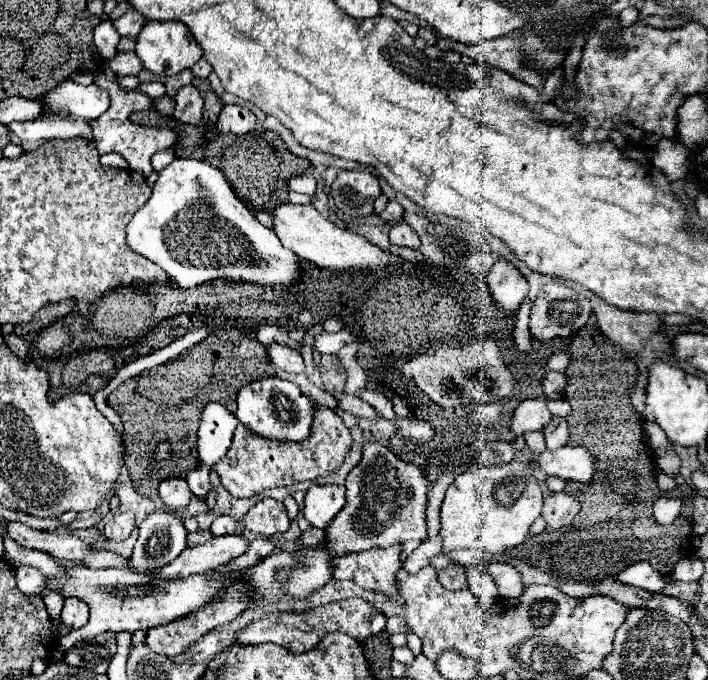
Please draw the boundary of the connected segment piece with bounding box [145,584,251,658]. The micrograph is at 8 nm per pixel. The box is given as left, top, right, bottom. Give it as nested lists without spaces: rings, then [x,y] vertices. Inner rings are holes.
[[[235,584],[233,588],[229,588],[225,592],[223,598],[215,600],[213,604],[207,604],[201,612],[193,612],[193,616],[185,616],[185,620],[175,620],[173,624],[165,624],[161,628],[151,628],[147,632],[147,638],[145,638],[145,644],[151,652],[157,652],[161,656],[167,656],[167,658],[173,658],[181,652],[185,652],[193,642],[197,642],[203,634],[215,630],[217,626],[221,624],[229,624],[235,616],[239,616],[245,608],[249,608],[251,604],[251,596],[245,592],[243,584]]]

